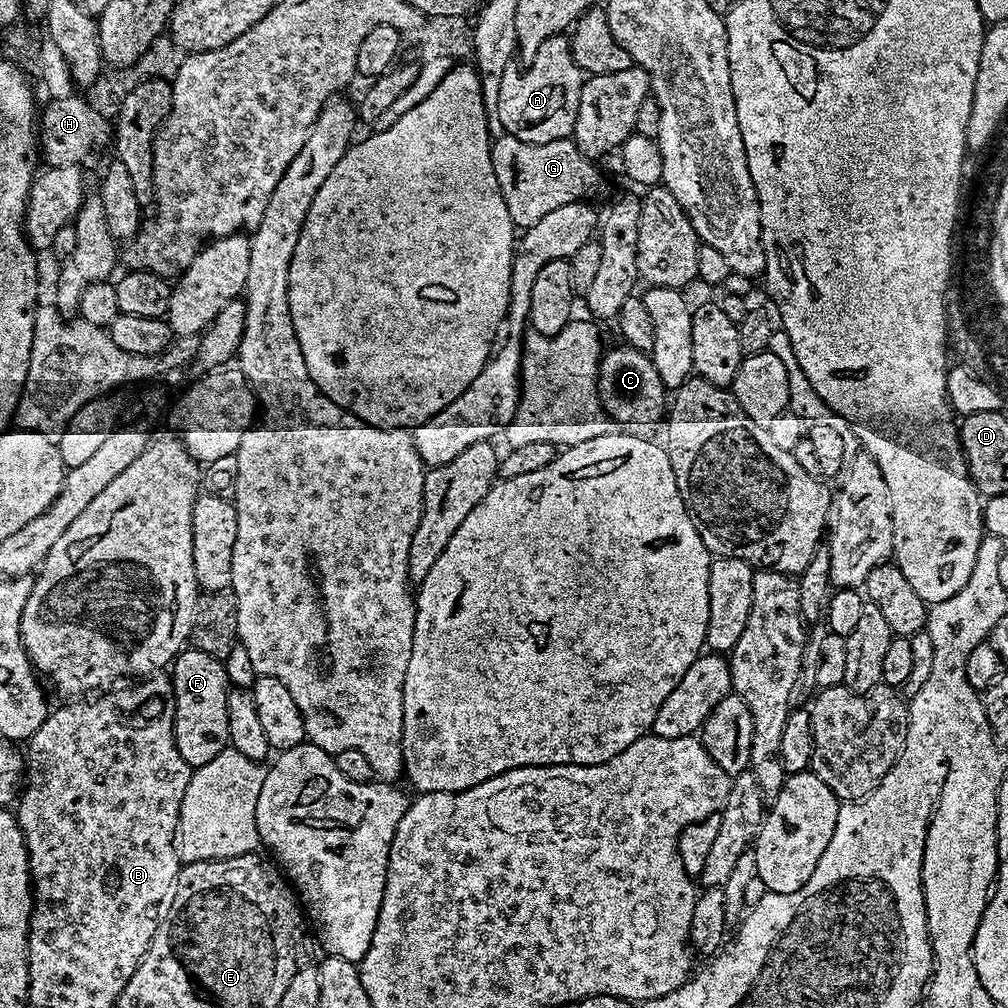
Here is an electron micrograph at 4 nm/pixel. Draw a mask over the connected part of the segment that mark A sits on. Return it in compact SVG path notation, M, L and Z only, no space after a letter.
M567 35L551 36L527 61L528 69L523 72L516 62L505 68L502 86L498 92L498 116L505 133L518 138L527 144L545 144L555 140L568 140L578 118L578 102L580 101L580 85L582 73L572 57L572 45Z

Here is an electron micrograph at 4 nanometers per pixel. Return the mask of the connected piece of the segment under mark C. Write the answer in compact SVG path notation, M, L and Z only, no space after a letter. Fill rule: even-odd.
M619 346L603 353L600 357L600 375L596 377L596 386L601 405L617 425L628 426L624 424L652 424L655 420L663 421L666 416L666 389L658 370L654 370L654 362L651 355L646 352L640 352L637 348Z

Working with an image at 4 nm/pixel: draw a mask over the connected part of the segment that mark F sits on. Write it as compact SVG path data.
M189 647L176 657L171 672L170 695L176 704L174 742L178 754L195 770L218 758L218 754L229 747L226 714L226 698L230 691L228 675L221 661L215 660L210 654L202 654L194 647Z

